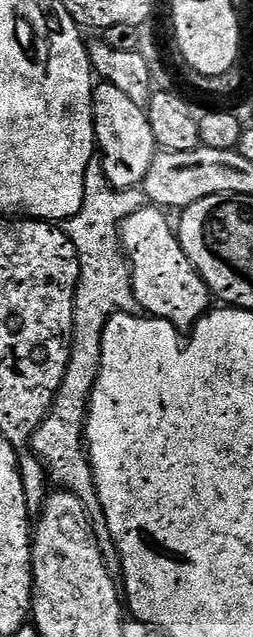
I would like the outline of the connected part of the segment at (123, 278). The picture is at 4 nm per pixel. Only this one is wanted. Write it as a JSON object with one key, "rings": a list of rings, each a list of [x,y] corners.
{"rings":[[[94,157],[87,165],[85,174],[85,192],[83,193],[83,205],[79,213],[75,213],[73,219],[64,224],[63,230],[69,236],[69,240],[75,245],[79,257],[79,281],[77,282],[77,297],[73,300],[73,338],[69,341],[69,364],[67,373],[63,373],[63,381],[57,390],[57,396],[53,398],[53,408],[48,417],[41,422],[39,429],[35,429],[31,440],[32,454],[45,466],[48,478],[57,482],[58,488],[71,492],[84,505],[89,520],[93,522],[93,531],[97,535],[99,553],[103,553],[103,561],[109,572],[114,577],[121,574],[121,557],[117,554],[117,547],[109,536],[109,527],[105,524],[105,514],[101,512],[101,502],[97,496],[97,486],[93,480],[93,466],[89,463],[89,453],[85,446],[85,419],[89,415],[89,398],[93,392],[93,386],[97,380],[97,374],[101,368],[101,338],[107,321],[119,312],[134,314],[138,310],[133,292],[133,282],[129,276],[129,261],[125,258],[125,250],[121,248],[121,223],[131,213],[146,206],[144,190],[128,187],[127,189],[115,189],[107,181],[105,170],[100,158]]]}

